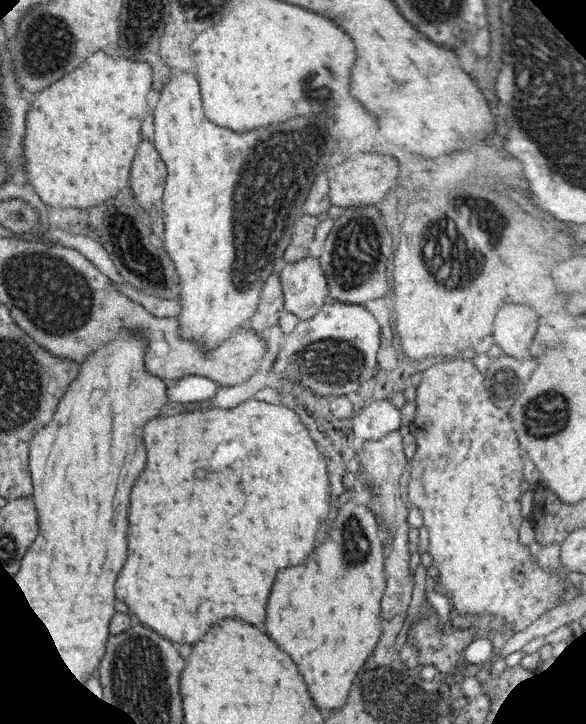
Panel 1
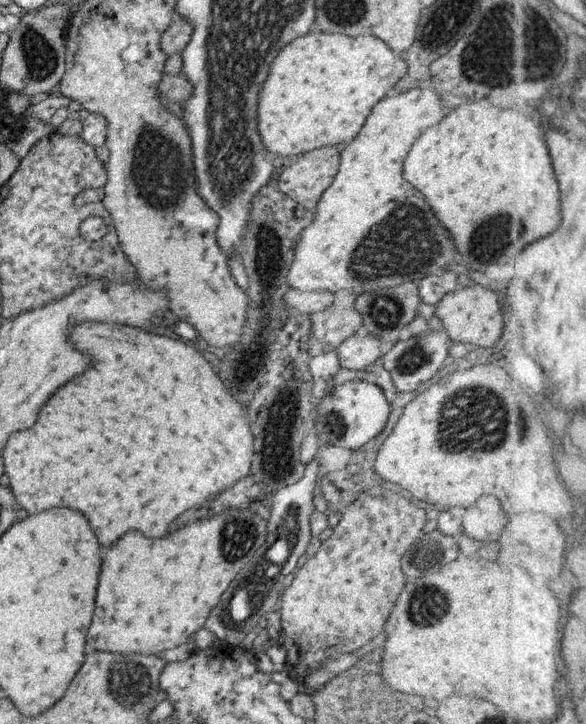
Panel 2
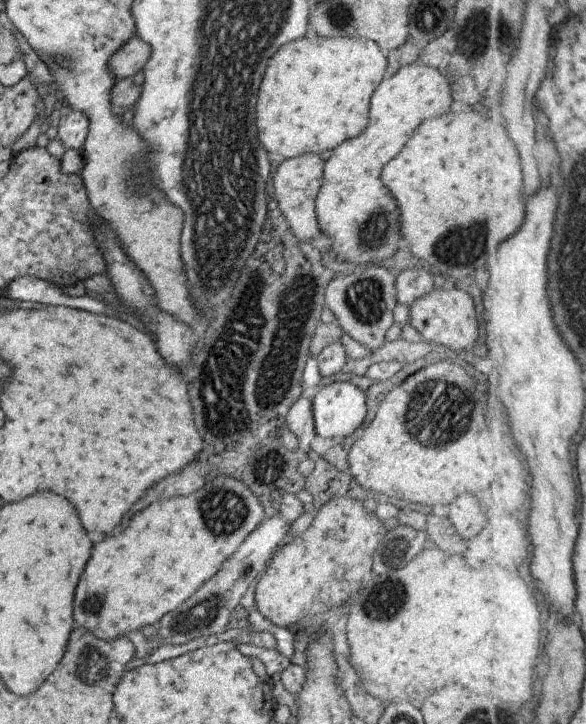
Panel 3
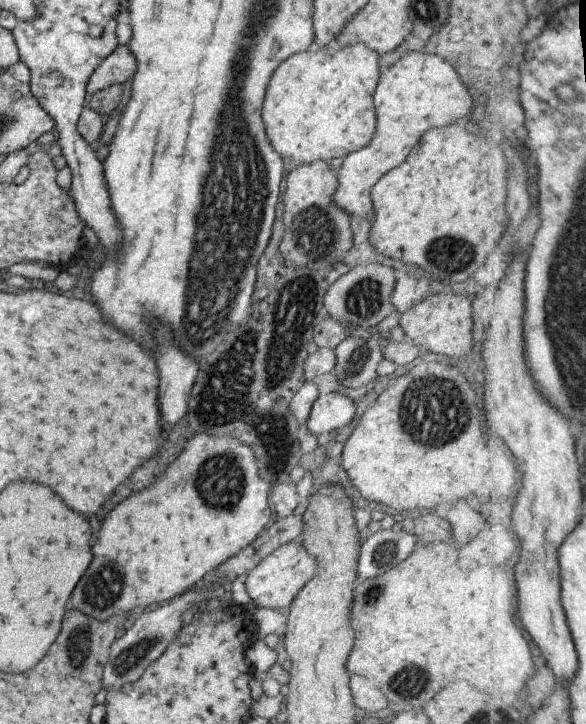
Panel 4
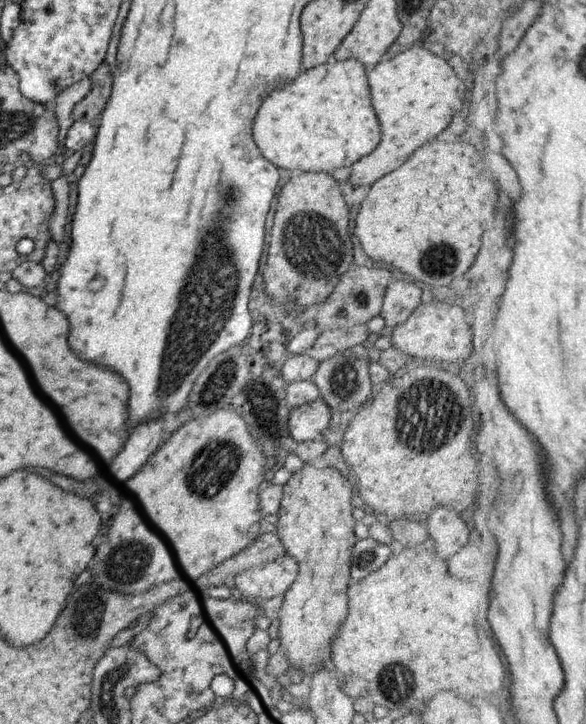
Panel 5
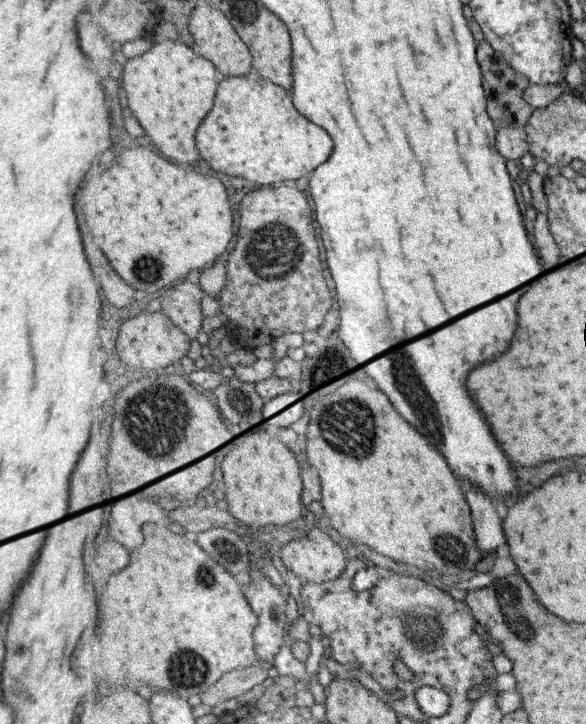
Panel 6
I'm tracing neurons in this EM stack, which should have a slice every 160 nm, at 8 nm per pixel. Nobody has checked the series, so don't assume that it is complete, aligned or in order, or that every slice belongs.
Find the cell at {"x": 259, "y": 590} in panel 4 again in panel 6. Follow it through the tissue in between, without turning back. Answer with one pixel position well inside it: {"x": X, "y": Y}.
{"x": 317, "y": 558}

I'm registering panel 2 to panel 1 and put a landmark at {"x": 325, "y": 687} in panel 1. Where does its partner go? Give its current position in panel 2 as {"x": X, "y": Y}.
{"x": 97, "y": 652}

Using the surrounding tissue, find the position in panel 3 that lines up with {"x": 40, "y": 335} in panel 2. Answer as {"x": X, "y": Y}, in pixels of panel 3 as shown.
{"x": 18, "y": 335}

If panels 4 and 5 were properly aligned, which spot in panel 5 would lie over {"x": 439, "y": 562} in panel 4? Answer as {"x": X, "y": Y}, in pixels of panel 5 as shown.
{"x": 430, "y": 568}

